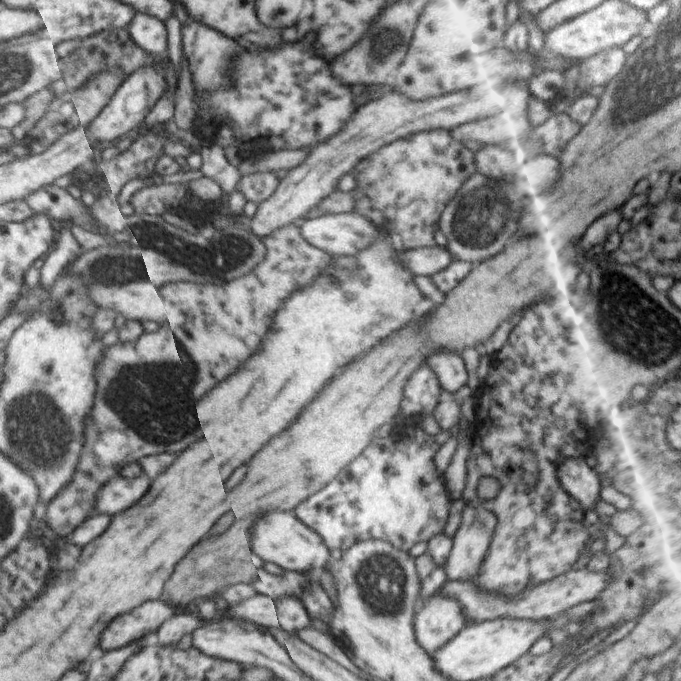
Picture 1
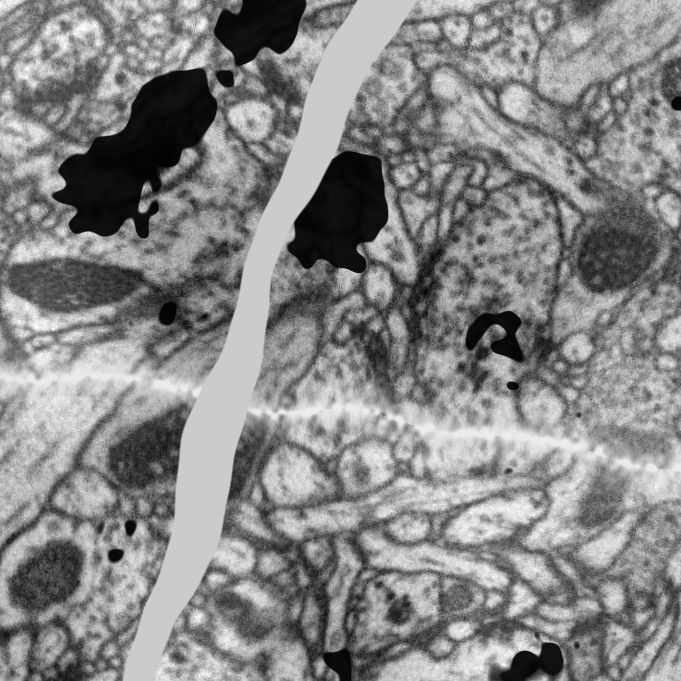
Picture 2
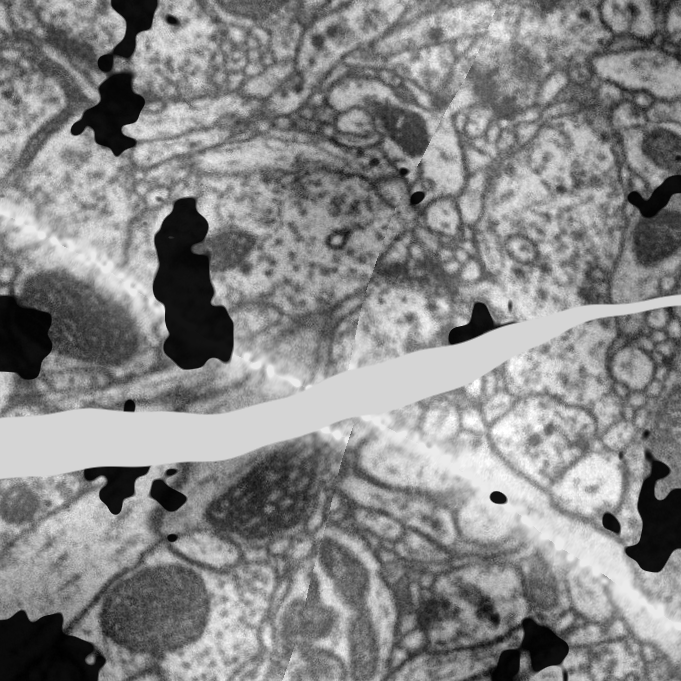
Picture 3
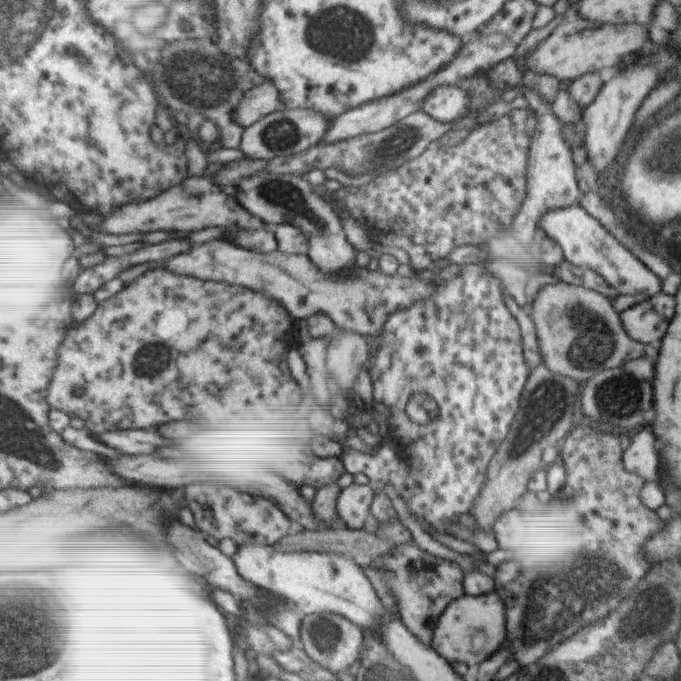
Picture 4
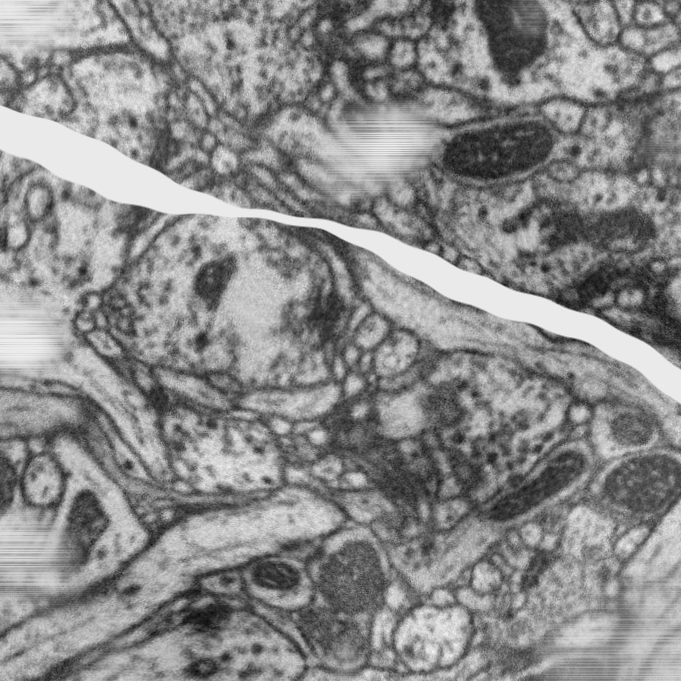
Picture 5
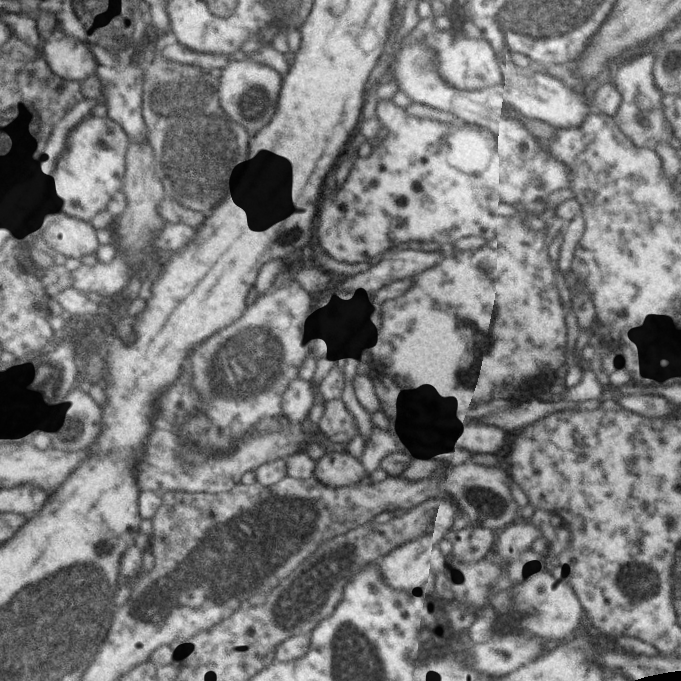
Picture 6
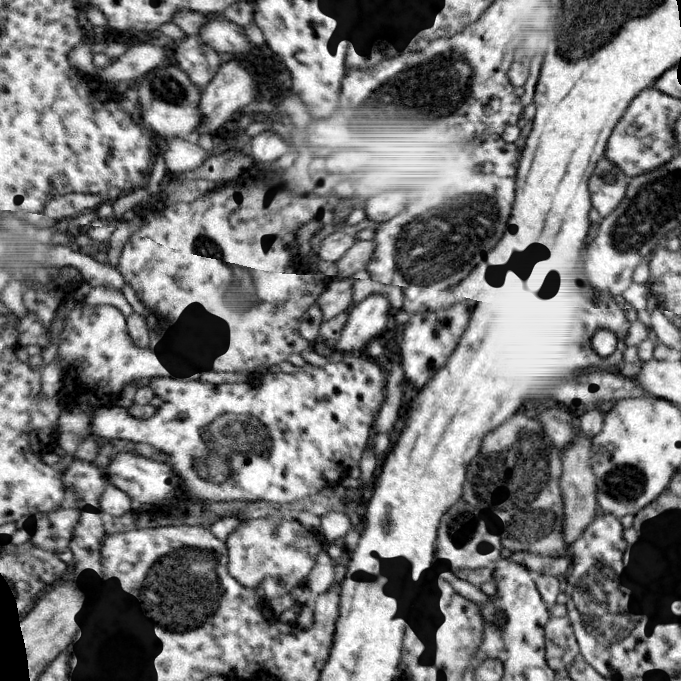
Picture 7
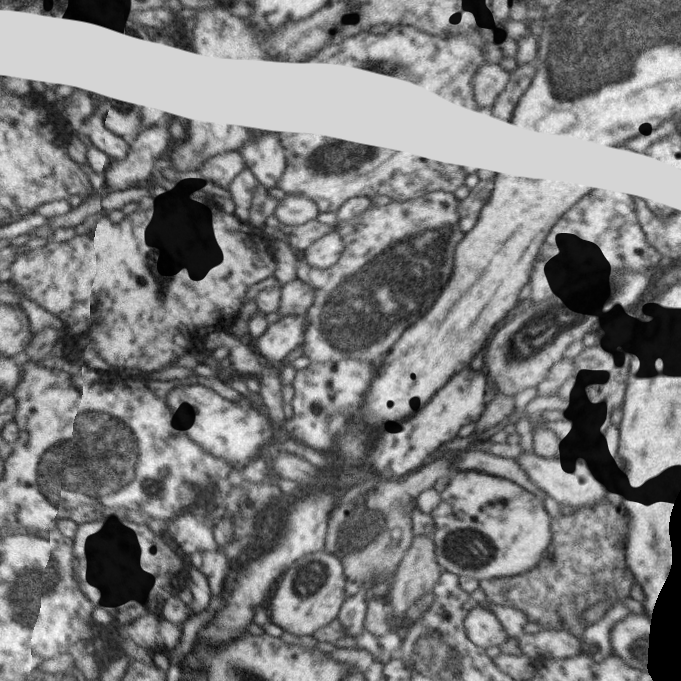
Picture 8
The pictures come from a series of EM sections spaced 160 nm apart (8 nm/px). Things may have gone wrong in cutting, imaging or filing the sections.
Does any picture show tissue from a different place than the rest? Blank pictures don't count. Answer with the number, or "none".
none

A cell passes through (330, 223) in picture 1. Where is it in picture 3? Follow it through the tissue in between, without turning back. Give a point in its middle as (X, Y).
(356, 122)

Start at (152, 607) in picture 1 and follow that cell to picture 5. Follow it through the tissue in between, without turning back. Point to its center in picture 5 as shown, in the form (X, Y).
(44, 482)

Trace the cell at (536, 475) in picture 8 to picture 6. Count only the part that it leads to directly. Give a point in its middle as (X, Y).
(75, 239)

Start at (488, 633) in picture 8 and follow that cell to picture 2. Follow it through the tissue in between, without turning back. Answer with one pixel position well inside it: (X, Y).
(381, 552)

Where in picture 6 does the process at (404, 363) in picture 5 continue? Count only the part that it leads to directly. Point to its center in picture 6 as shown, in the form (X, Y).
(297, 400)

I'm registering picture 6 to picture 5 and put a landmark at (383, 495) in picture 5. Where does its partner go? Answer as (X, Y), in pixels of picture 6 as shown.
(227, 260)

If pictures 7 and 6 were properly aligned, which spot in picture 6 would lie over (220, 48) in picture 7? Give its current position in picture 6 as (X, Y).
(454, 548)

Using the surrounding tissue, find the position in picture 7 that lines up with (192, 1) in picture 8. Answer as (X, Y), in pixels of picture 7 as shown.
(220, 25)

